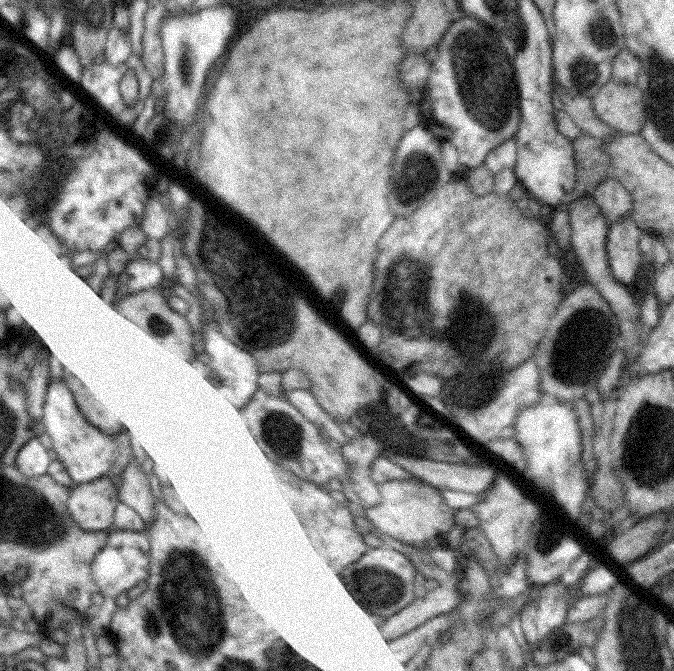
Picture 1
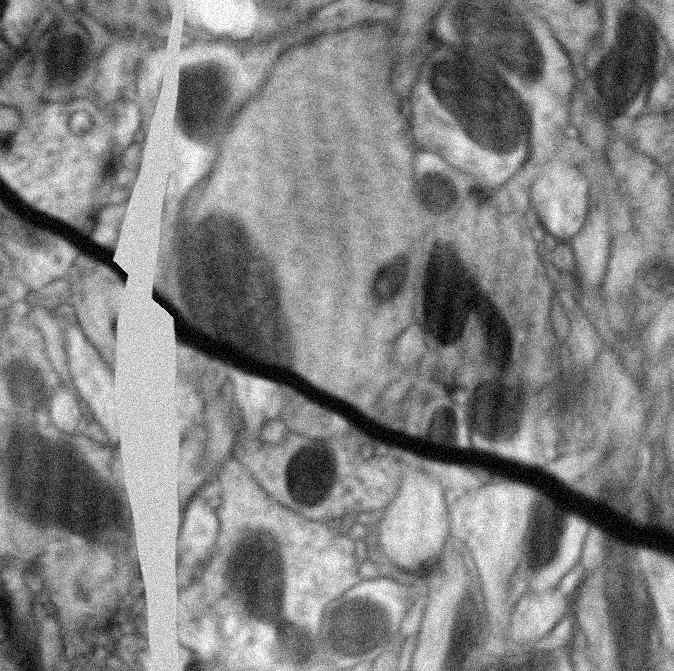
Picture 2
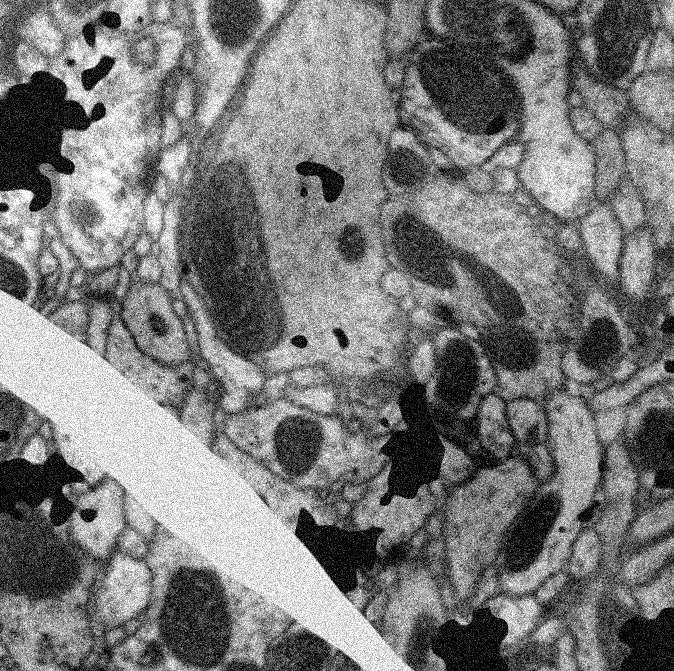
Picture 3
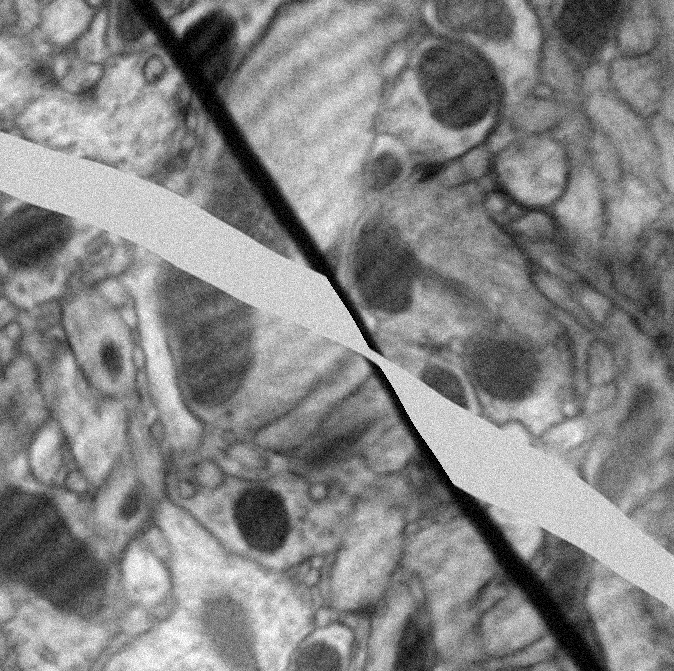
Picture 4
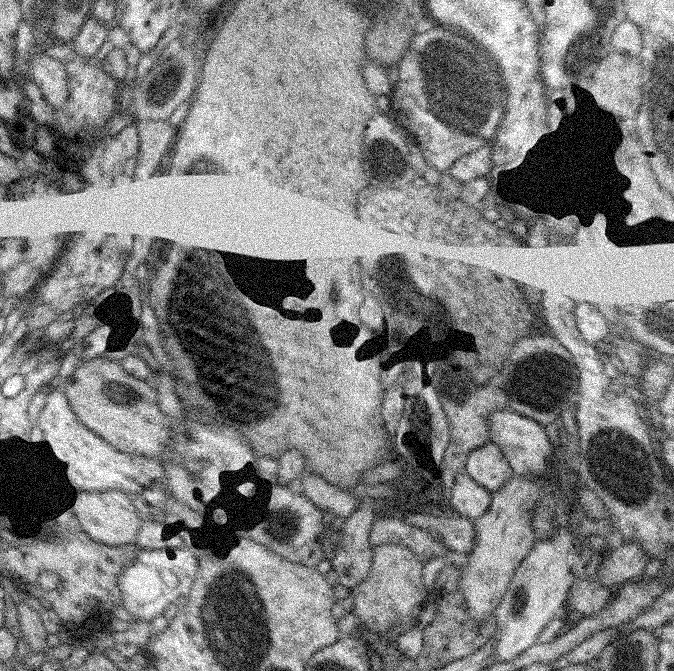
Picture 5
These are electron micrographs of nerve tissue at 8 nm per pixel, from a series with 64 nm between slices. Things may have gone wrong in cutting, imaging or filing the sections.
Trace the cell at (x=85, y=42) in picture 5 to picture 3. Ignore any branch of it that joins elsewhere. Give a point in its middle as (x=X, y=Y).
(x=129, y=6)

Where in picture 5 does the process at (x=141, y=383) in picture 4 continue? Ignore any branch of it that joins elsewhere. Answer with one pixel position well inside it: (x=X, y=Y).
(x=93, y=465)

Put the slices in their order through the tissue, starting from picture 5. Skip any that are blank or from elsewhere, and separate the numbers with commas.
5, 1, 3, 2, 4

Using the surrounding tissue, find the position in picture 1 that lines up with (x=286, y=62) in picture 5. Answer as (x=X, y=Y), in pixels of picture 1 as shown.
(x=283, y=120)

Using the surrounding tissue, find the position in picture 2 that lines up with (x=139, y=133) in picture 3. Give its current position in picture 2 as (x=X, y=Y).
(x=84, y=192)

